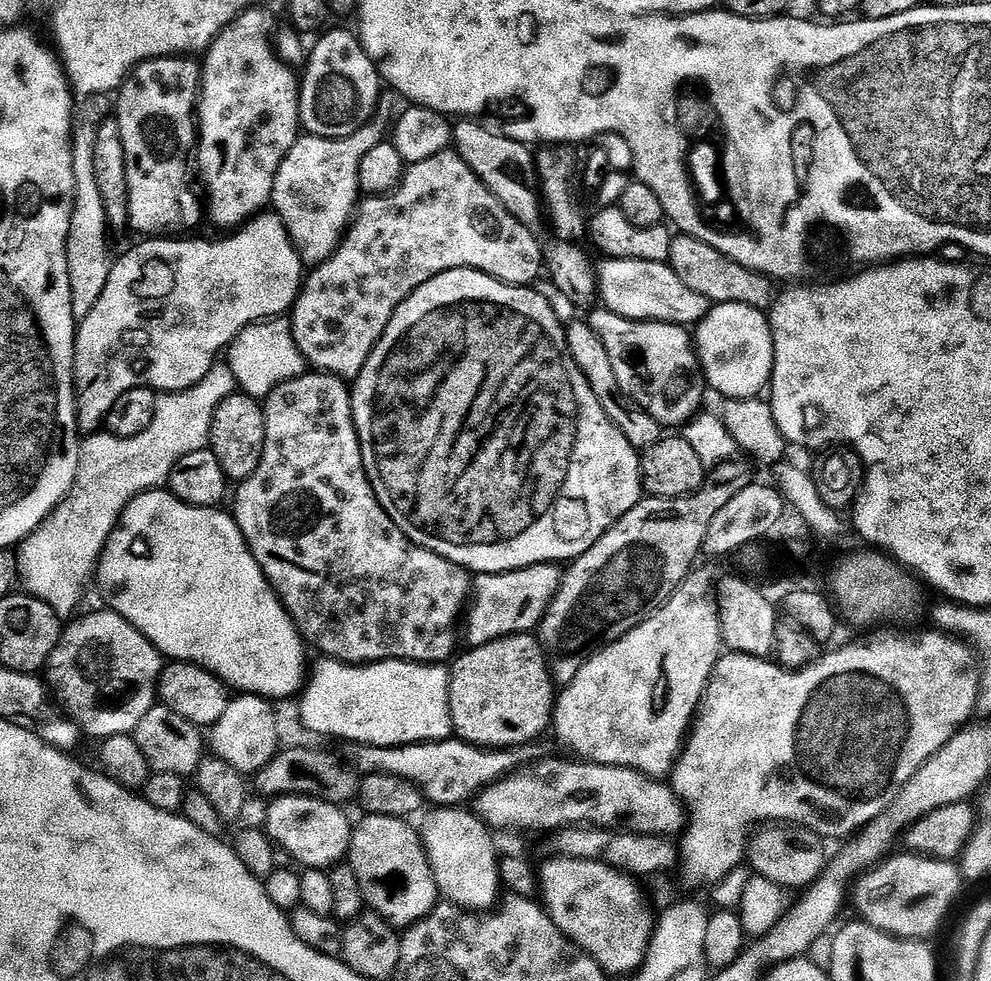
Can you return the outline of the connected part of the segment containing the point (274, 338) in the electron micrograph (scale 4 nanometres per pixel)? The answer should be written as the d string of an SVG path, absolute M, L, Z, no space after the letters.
M284 318L261 320L259 324L246 326L227 349L226 363L236 378L239 391L259 401L282 382L303 376L306 371L306 357L296 345L291 323Z

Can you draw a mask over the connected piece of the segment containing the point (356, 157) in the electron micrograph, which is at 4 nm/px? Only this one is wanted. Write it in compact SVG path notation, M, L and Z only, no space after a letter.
M301 135L286 154L278 170L270 204L275 215L279 216L280 221L286 226L296 253L300 255L305 265L315 266L329 260L339 248L340 241L344 239L353 223L354 213L357 211L358 201L362 196L360 163L366 151L365 145L355 144L356 142L352 138L327 140L321 136Z

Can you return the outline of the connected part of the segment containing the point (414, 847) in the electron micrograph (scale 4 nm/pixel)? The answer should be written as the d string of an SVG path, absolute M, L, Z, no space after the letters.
M369 815L363 819L352 829L347 863L352 865L354 874L358 874L365 905L397 929L407 929L429 916L438 903L436 876L421 833L417 829L415 832L407 819Z

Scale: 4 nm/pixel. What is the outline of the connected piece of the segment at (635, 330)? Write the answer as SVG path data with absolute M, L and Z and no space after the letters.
M607 310L599 311L590 317L590 323L598 338L602 338L602 346L606 346L606 354L610 354L610 363L614 365L618 386L622 386L625 394L636 401L638 407L646 410L660 425L688 424L701 411L700 403L704 400L704 392L706 393L706 381L700 367L700 357L693 333L682 324L658 320L631 320Z

